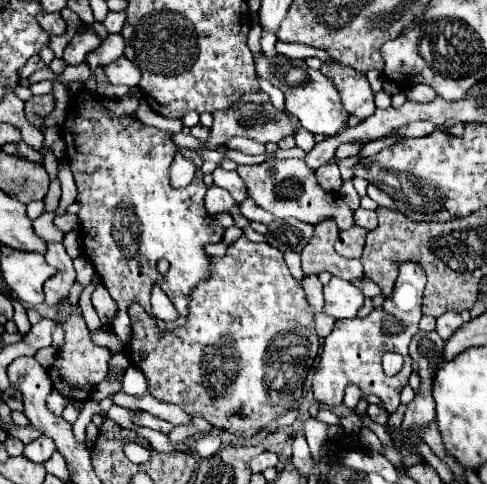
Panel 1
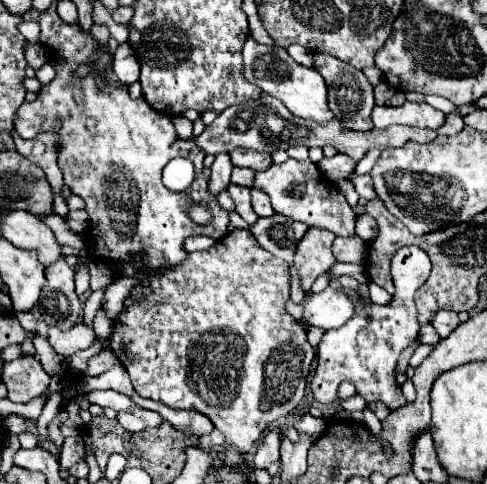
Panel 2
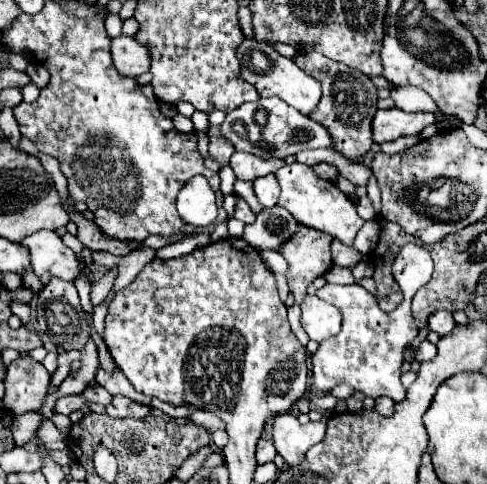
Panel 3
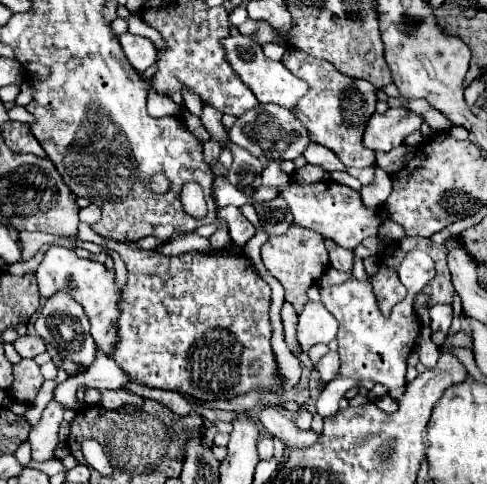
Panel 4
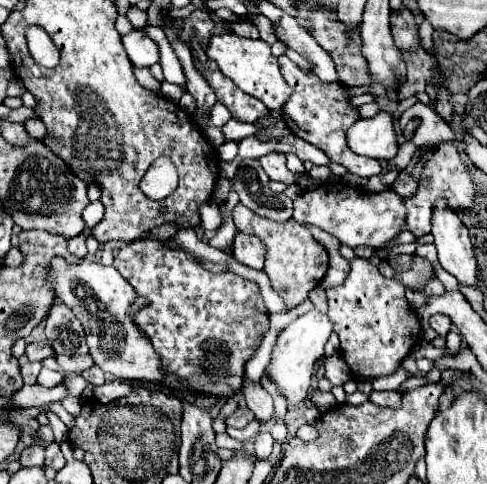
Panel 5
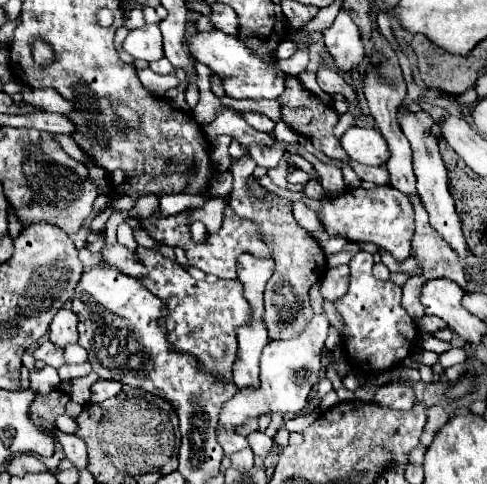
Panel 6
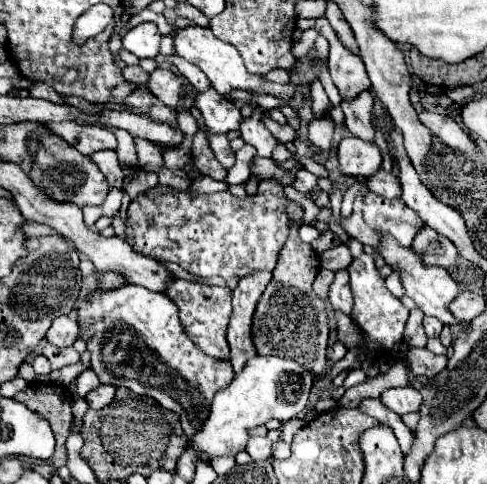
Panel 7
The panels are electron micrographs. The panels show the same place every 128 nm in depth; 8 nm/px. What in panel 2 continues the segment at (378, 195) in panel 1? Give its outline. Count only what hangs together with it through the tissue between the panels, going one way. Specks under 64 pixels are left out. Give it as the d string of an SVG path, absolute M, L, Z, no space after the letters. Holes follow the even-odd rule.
M352 174L352 176L350 176L350 180L352 180L352 184L354 184L356 192L358 192L362 198L370 200L372 196L376 196L376 192L374 192L374 186L370 184L370 174L362 174L362 176L358 176L358 174Z

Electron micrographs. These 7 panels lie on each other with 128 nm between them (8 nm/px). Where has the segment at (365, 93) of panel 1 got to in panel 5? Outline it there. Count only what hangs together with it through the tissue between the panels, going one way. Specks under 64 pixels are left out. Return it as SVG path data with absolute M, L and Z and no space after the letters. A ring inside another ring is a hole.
M280 56L278 64L280 64L284 80L294 90L292 96L288 98L288 102L282 106L282 118L284 118L286 126L290 128L290 132L294 132L302 140L314 144L332 162L346 166L348 172L352 172L356 176L370 178L370 176L380 174L382 166L378 160L368 160L364 156L356 156L350 148L346 148L348 144L344 140L344 132L352 126L352 122L358 120L356 108L352 108L348 104L350 98L346 96L346 88L340 84L320 84L320 80L316 80L316 74L304 74L292 60L288 60L288 56Z

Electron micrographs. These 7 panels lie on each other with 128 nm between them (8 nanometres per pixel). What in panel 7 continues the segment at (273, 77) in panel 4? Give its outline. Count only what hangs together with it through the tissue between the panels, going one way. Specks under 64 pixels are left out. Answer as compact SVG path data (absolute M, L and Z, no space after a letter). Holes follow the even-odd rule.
M186 26L182 30L176 30L176 34L174 34L174 52L180 58L196 64L206 74L206 78L210 80L210 86L222 96L226 96L230 90L238 90L238 88L250 88L254 92L260 92L268 84L262 76L248 74L248 70L244 68L244 62L240 60L240 54L236 52L236 48L228 42L218 40L210 32L210 28Z

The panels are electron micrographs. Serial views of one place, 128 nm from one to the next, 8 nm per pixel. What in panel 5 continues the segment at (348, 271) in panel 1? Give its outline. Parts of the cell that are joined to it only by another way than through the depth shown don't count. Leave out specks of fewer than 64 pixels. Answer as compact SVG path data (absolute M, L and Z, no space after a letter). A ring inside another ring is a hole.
M236 204L236 208L232 212L234 212L234 224L240 232L254 234L268 246L268 260L264 264L264 272L268 274L274 292L280 294L280 298L284 300L286 308L292 310L298 304L302 304L308 298L308 292L312 288L316 288L326 274L328 252L324 250L324 246L318 244L314 240L314 236L304 226L296 224L296 220L292 220L292 218L288 222L278 224L274 220L254 214L244 204Z

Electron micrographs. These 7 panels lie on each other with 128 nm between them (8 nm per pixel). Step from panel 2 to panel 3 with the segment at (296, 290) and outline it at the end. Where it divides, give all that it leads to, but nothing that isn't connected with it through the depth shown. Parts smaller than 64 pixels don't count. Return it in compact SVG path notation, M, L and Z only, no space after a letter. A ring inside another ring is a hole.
M294 304L290 308L288 308L287 314L291 330L294 332L300 343L306 346L310 339L306 334L306 332L303 330L302 325L300 324L301 318L300 305Z

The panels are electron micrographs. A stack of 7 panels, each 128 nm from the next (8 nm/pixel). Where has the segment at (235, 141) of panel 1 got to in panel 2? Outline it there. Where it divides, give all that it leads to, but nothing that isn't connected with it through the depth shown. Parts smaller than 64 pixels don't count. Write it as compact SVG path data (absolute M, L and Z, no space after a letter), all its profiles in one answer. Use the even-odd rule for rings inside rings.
M237 148L230 153L230 158L234 166L249 168L254 172L260 172L272 166L272 156L266 152Z

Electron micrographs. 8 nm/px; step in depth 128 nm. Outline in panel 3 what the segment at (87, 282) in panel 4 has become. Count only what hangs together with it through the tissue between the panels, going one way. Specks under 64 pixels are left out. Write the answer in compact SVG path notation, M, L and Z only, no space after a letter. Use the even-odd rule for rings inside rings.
M40 230L32 236L26 236L22 244L30 250L34 274L42 284L48 284L50 278L62 278L66 282L76 282L78 278L86 278L90 284L94 282L94 270L82 268L76 254L64 246L62 238L52 230Z

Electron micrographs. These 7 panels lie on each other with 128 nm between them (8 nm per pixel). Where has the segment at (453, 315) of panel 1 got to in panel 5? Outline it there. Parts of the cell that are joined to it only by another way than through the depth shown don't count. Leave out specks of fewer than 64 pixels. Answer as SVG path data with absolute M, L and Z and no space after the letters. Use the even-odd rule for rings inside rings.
M438 278L430 279L425 285L424 289L420 291L420 294L433 296L433 295L442 295L445 292L443 284L438 280ZM436 314L436 316L432 316L432 318L430 318L430 326L432 326L440 336L446 336L446 334L448 334L448 330L450 330L450 326L452 326L452 322L450 322L446 316Z

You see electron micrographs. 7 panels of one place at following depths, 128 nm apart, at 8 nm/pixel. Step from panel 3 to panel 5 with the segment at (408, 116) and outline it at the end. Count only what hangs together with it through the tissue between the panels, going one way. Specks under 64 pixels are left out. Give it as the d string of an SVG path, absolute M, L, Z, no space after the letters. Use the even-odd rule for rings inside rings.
M386 112L368 120L356 120L356 124L346 132L346 142L352 152L374 160L392 160L398 152L392 116Z

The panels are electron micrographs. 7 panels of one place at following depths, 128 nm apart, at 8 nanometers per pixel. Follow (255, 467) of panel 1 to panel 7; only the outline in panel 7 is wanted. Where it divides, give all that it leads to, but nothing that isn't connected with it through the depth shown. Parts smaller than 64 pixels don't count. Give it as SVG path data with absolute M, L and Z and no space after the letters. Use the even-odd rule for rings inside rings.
M252 436L248 440L246 452L252 456L252 460L268 460L272 456L272 442L268 438Z

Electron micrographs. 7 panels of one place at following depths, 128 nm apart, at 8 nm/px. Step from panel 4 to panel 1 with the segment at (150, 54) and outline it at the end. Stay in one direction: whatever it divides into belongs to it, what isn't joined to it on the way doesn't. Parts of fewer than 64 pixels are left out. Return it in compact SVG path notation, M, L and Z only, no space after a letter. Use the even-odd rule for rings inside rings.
M120 56L116 62L108 64L104 68L104 72L114 86L126 84L128 88L132 88L132 86L138 86L138 82L140 82L140 70L126 56Z

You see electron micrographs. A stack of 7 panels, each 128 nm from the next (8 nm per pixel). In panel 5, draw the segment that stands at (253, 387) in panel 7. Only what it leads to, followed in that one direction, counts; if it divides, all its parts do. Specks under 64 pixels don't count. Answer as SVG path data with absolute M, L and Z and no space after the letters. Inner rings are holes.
M312 310L296 318L286 330L280 332L264 372L270 378L270 382L280 390L280 394L288 400L288 404L298 404L308 396L316 362L324 356L324 346L330 334L332 334L332 322L328 320L326 314L320 314L318 310ZM227 433L217 434L216 444L219 448L226 448L230 450L239 450L245 448L245 443L231 438Z

